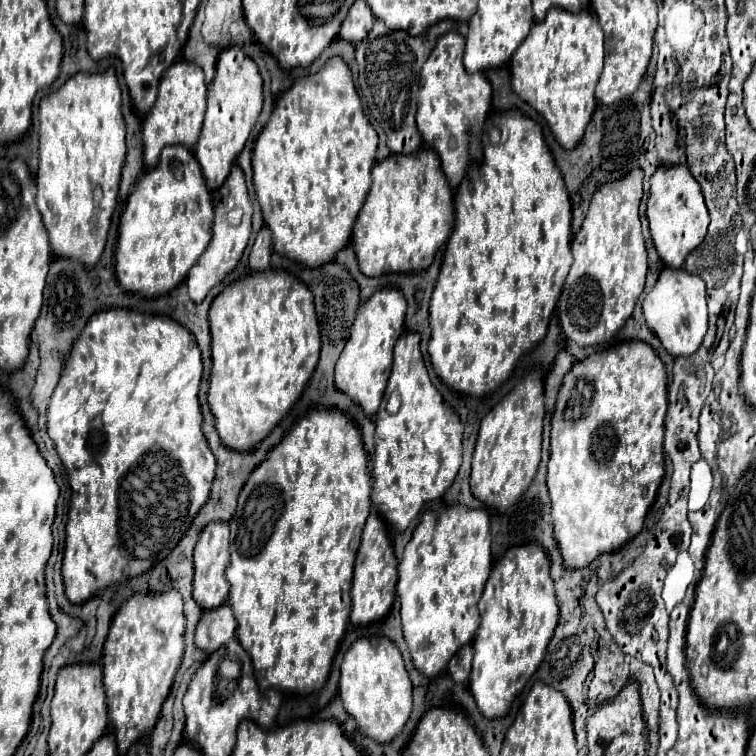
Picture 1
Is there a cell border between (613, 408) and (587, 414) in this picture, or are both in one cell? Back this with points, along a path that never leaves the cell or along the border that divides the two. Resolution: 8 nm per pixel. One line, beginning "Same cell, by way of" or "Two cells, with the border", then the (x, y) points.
Same cell, by way of (600, 414)

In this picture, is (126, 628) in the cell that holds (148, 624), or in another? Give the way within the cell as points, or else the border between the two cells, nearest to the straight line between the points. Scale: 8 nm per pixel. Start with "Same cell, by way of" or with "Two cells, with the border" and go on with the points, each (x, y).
Same cell, by way of (140, 632), (133, 620)

